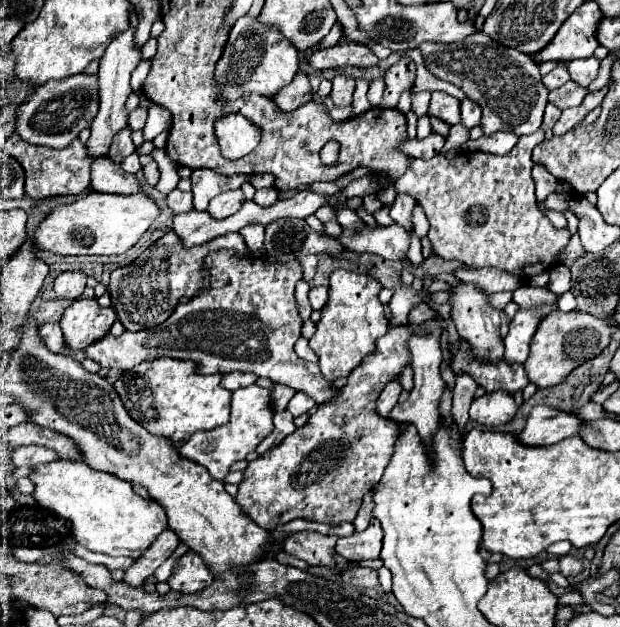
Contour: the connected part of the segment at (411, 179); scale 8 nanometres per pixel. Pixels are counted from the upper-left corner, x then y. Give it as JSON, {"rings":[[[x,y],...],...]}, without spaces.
{"rings":[[[538,129],[536,133],[522,135],[514,149],[508,155],[494,155],[484,151],[464,151],[454,159],[446,159],[444,155],[436,155],[428,161],[414,159],[410,169],[398,179],[394,185],[396,191],[414,195],[414,199],[424,207],[424,213],[430,221],[428,239],[432,249],[444,257],[454,259],[466,267],[482,269],[482,267],[496,267],[510,275],[522,279],[522,283],[530,281],[534,275],[544,273],[554,263],[558,265],[566,245],[570,243],[570,231],[554,227],[538,209],[534,197],[534,181],[532,181],[532,149],[544,141],[544,131]]]}

